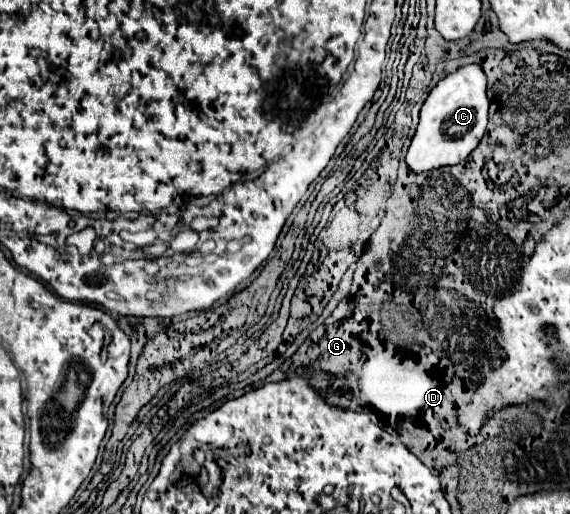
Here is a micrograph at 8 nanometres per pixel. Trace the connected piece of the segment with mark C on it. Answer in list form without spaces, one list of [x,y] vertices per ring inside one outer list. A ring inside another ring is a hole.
[[[479,65],[459,67],[449,77],[441,79],[425,99],[419,125],[411,139],[409,151],[405,155],[405,163],[411,173],[419,175],[425,171],[433,171],[445,165],[461,163],[481,141],[487,127],[487,77]]]

